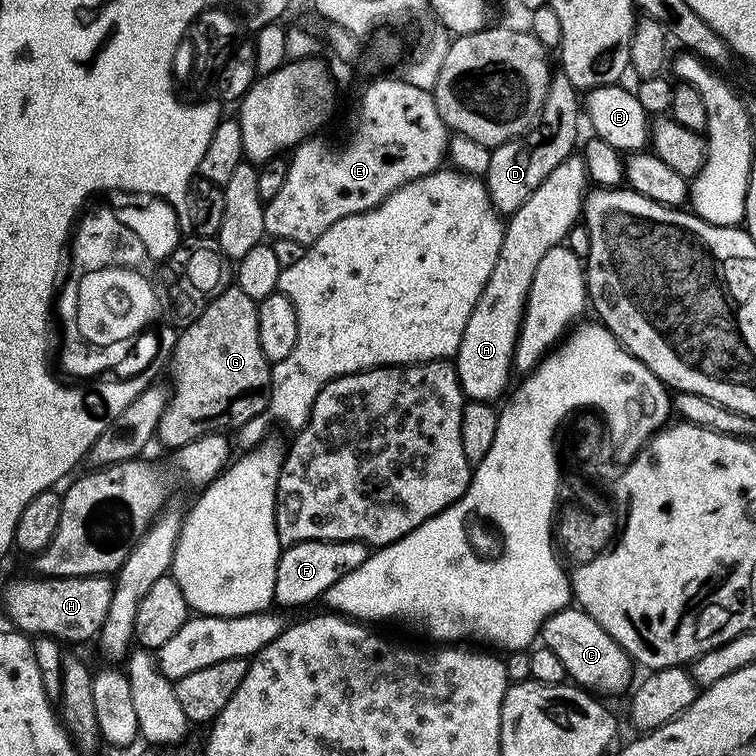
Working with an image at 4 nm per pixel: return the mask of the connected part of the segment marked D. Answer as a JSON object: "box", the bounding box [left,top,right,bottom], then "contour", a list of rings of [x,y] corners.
{"box":[482,70,582,218],"contour":[[[562,70],[553,71],[552,81],[546,90],[546,102],[540,111],[538,123],[527,134],[508,140],[491,149],[489,154],[489,168],[482,176],[487,185],[489,200],[501,217],[507,218],[517,212],[538,190],[541,182],[566,157],[573,155],[576,144],[576,131],[582,124],[582,100],[578,89],[566,78]]]}

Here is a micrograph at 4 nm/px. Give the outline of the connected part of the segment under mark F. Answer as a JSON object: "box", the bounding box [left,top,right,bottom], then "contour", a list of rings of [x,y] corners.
{"box":[274,540,369,608],"contour":[[[311,540],[301,544],[287,545],[281,551],[278,570],[274,574],[275,603],[281,604],[284,608],[300,608],[311,600],[319,601],[324,593],[330,590],[330,586],[338,582],[338,578],[350,574],[350,570],[358,570],[358,566],[362,566],[362,562],[366,562],[369,555],[369,545],[359,544],[357,540]]]}

